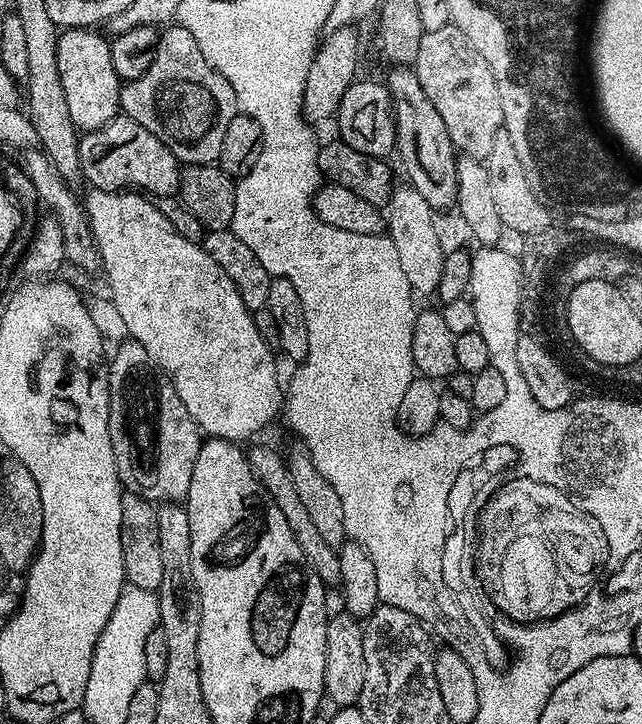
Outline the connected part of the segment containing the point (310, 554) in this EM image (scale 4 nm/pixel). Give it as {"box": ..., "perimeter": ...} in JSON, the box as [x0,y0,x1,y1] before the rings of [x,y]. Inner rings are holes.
{"box":[247,447,342,586],"perimeter":[[[249,447],[247,454],[250,468],[254,470],[254,476],[258,478],[258,482],[262,482],[262,486],[266,486],[266,490],[270,494],[270,498],[274,498],[278,510],[282,510],[286,523],[290,525],[290,531],[294,533],[294,539],[298,541],[298,547],[302,549],[302,554],[306,554],[306,562],[310,562],[314,574],[318,574],[318,578],[326,586],[339,585],[342,574],[340,553],[336,548],[329,546],[321,537],[320,531],[315,528],[314,521],[310,519],[310,514],[304,508],[298,490],[294,487],[294,478],[290,478],[287,459],[281,453],[279,456],[272,448]]]}

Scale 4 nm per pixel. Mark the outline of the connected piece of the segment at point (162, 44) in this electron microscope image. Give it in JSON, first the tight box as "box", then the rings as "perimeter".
{"box":[120,26,238,166],"perimeter":[[[168,26],[161,31],[150,70],[142,78],[129,80],[121,87],[120,110],[138,122],[138,126],[146,126],[184,166],[216,164],[222,138],[226,138],[226,126],[230,126],[230,118],[238,115],[230,82],[202,58],[194,34],[179,26]]]}

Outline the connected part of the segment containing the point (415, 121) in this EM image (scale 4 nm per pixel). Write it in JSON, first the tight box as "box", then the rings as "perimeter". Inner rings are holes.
{"box":[386,66,458,210],"perimeter":[[[392,66],[387,70],[389,72],[386,83],[388,93],[392,96],[392,113],[396,115],[395,151],[398,156],[400,152],[400,160],[404,163],[404,172],[408,175],[407,183],[414,190],[418,190],[418,194],[422,194],[422,198],[426,198],[426,202],[430,202],[433,210],[440,210],[440,208],[455,209],[458,198],[456,174],[458,153],[450,142],[450,134],[446,134],[446,126],[442,122],[442,117],[438,115],[438,110],[434,110],[434,102],[430,102],[430,98],[426,98],[426,90],[422,90],[422,82],[418,82],[416,73],[411,67]]]}

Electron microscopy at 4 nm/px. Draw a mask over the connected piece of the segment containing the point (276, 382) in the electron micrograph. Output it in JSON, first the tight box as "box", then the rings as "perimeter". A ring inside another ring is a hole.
{"box":[83,188,286,442],"perimeter":[[[92,188],[89,196],[83,197],[84,211],[88,214],[88,224],[92,227],[92,233],[96,239],[96,252],[102,265],[103,275],[108,275],[108,288],[110,298],[114,306],[118,306],[118,314],[122,314],[122,322],[126,322],[126,333],[131,339],[137,340],[142,346],[146,346],[146,354],[154,358],[162,371],[168,375],[174,390],[178,390],[178,398],[182,398],[182,406],[190,410],[190,418],[199,426],[201,433],[217,440],[231,440],[233,442],[244,442],[247,436],[260,432],[275,416],[279,417],[282,412],[282,405],[286,399],[282,391],[282,380],[276,373],[276,360],[272,357],[269,341],[258,330],[253,313],[242,302],[242,294],[238,294],[238,286],[230,282],[230,274],[210,258],[210,254],[197,241],[190,238],[182,238],[178,230],[156,208],[155,203],[147,195],[136,190],[121,190],[118,192],[103,192],[100,188]]]}

